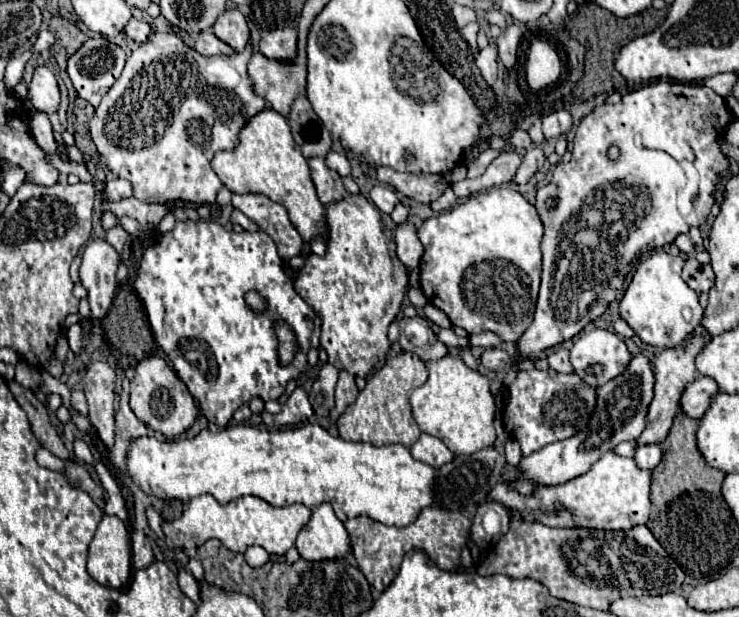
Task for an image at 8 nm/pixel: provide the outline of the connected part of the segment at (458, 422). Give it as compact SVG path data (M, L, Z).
M447 354L441 360L429 362L429 378L423 386L411 392L413 418L421 432L427 432L453 452L473 454L495 442L495 400L489 390L489 378L477 370L471 370L455 354Z

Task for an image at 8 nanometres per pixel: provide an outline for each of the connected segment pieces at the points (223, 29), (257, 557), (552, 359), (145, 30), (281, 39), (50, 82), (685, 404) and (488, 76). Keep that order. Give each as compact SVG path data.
M239 10L223 12L213 24L213 32L219 40L227 42L237 52L245 50L247 40L249 40L249 26L247 26L245 16Z
M249 546L247 552L245 552L245 560L249 562L249 566L259 568L269 560L269 554L261 546Z
M557 348L555 352L545 356L547 366L555 372L563 372L563 374L573 374L573 366L569 362L569 350L567 348Z
M133 18L133 20L129 20L129 24L125 26L125 30L123 30L125 34L127 34L127 38L129 40L133 40L133 42L137 42L139 44L145 43L145 40L148 40L149 34L151 34L151 30L149 30L149 24L147 22L143 22L143 20L138 20Z
M285 26L265 32L261 36L259 50L273 60L293 60L297 52L297 30Z
M35 66L29 84L29 100L33 102L35 110L55 112L59 106L59 98L61 96L53 72L47 66Z
M699 376L691 384L687 384L681 396L681 410L691 418L701 418L709 408L711 398L717 396L717 392L719 392L719 386L717 382L713 382L713 378Z
M491 42L487 48L483 48L477 54L475 64L481 70L481 74L487 80L487 84L493 84L497 80L497 44Z

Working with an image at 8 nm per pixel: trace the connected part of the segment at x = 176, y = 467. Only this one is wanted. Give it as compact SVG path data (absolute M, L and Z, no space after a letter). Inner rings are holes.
M231 424L225 430L201 430L191 440L157 440L155 436L131 438L127 450L127 474L147 494L161 500L177 498L189 502L195 496L211 494L219 504L229 504L235 498L253 494L273 506L295 503L317 508L329 502L339 520L353 516L369 516L387 526L411 524L421 508L433 506L433 482L437 470L415 460L401 444L373 446L367 442L347 442L331 436L319 424L305 424L287 430L259 430L253 426Z

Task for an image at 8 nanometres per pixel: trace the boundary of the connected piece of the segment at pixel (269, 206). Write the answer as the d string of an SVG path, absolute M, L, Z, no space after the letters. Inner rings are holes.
M233 194L233 208L257 222L259 228L275 240L283 260L289 260L301 252L303 238L291 224L285 206L271 202L261 194Z

